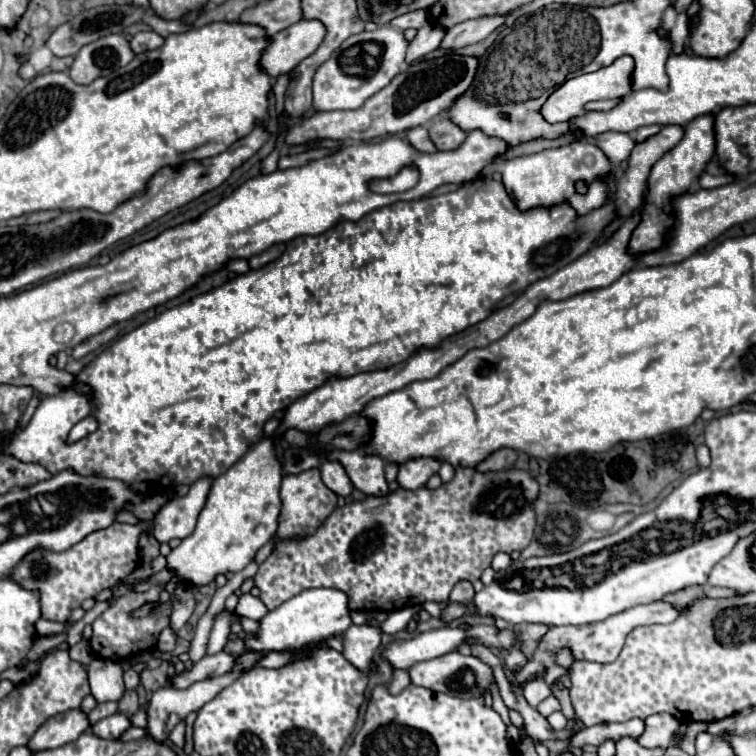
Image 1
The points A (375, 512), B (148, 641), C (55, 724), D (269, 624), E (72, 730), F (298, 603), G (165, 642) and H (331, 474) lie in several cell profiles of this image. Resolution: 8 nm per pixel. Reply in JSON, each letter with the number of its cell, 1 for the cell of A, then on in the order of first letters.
{"A":1,"B":2,"C":3,"D":4,"E":3,"F":4,"G":5,"H":6}

